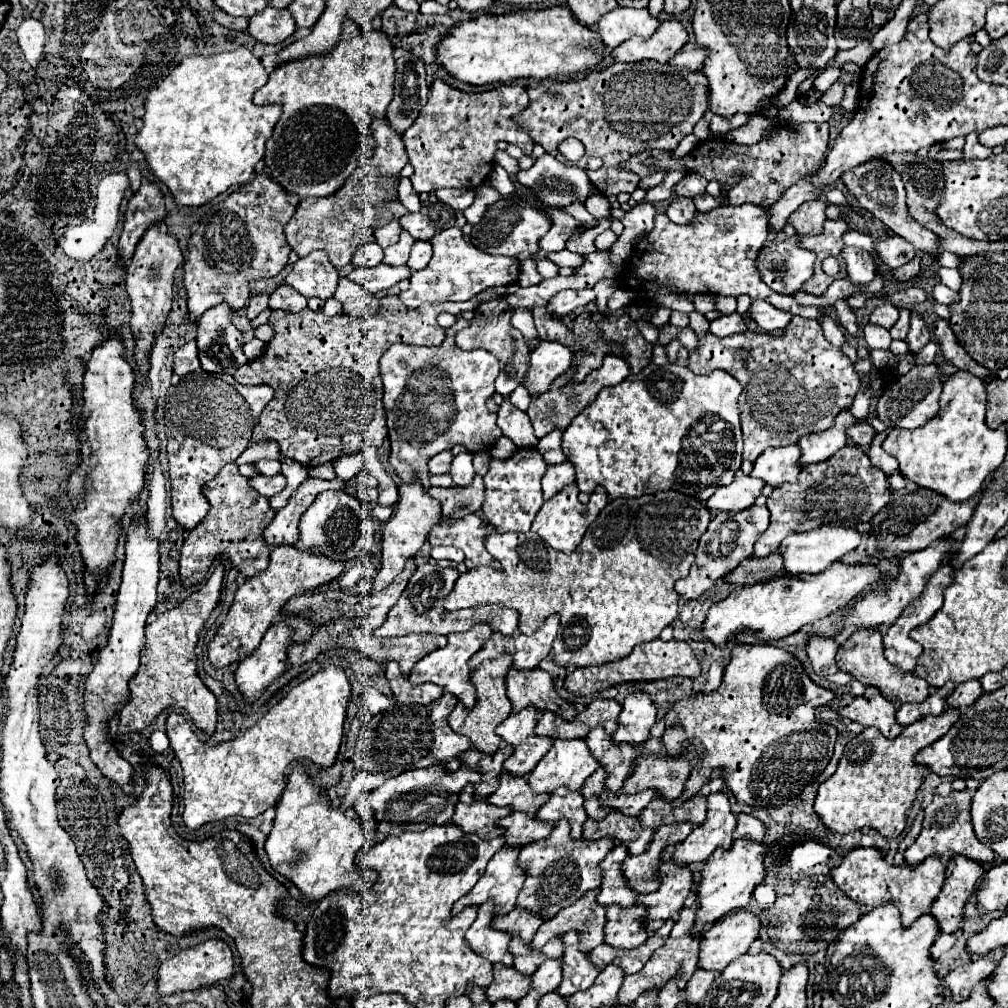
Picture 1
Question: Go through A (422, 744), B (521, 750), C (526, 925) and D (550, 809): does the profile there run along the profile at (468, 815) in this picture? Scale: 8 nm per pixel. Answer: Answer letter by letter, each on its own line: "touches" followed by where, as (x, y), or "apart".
A: apart
B: apart
C: apart
D: apart

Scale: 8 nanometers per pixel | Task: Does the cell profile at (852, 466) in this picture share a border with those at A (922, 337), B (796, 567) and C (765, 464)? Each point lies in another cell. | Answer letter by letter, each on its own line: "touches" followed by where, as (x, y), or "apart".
A: apart
B: touches (814, 529)
C: touches (790, 482)

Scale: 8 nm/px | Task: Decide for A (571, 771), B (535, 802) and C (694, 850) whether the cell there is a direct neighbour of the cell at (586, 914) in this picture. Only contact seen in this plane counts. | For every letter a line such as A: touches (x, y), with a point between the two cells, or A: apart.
A: apart
B: apart
C: apart

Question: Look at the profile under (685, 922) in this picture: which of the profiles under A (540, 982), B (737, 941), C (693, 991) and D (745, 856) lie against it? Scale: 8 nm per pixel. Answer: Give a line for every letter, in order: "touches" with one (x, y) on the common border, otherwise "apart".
A: apart
B: touches (698, 952)
C: touches (690, 977)
D: touches (694, 921)

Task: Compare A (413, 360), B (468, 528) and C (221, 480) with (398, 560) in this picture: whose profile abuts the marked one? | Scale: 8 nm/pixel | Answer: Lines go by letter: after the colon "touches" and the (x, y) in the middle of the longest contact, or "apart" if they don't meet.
A: touches (400, 479)
B: touches (433, 528)
C: apart

